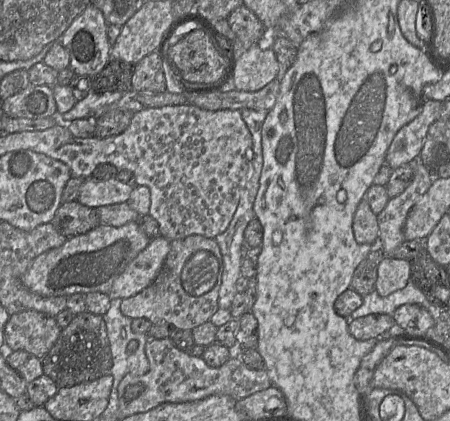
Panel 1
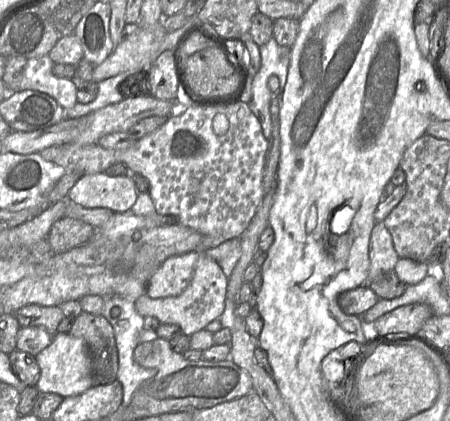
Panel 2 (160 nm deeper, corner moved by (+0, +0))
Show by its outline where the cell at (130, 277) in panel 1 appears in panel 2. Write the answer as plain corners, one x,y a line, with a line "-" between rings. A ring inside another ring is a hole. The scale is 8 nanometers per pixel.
190,251
167,258
151,276
146,295
151,298
179,295
191,280
198,257
198,252

